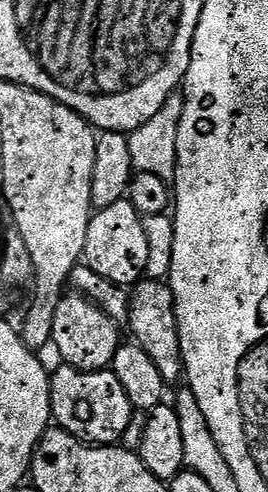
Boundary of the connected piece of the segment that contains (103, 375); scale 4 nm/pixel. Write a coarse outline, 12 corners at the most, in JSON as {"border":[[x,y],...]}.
{"border":[[110,370],[51,373],[52,419],[112,446],[134,409]]}

